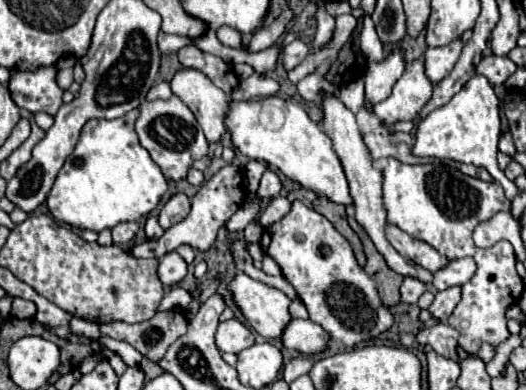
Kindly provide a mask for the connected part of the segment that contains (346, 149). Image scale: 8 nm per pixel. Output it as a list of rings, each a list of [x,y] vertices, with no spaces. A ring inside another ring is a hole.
[[[335,95],[323,97],[321,109],[323,109],[321,127],[323,127],[323,131],[331,137],[333,149],[335,149],[335,153],[337,153],[341,165],[343,165],[343,171],[345,171],[345,175],[347,175],[349,189],[351,189],[351,197],[353,197],[353,205],[355,205],[355,219],[357,219],[357,223],[367,231],[367,235],[369,235],[371,241],[375,243],[377,251],[385,257],[387,265],[389,265],[395,273],[399,273],[399,275],[403,275],[403,277],[405,277],[405,275],[411,275],[411,277],[415,277],[415,279],[419,279],[419,281],[431,285],[433,275],[431,275],[427,269],[415,265],[411,259],[405,259],[403,255],[399,255],[399,253],[391,247],[391,243],[385,239],[385,225],[387,225],[387,223],[385,223],[385,209],[383,209],[383,199],[381,199],[383,175],[381,175],[381,171],[377,171],[377,169],[373,167],[373,163],[371,163],[369,149],[367,149],[367,145],[363,143],[363,137],[361,137],[359,127],[357,127],[357,123],[355,123],[355,113],[349,111],[349,109],[341,103],[341,99],[335,97]]]

